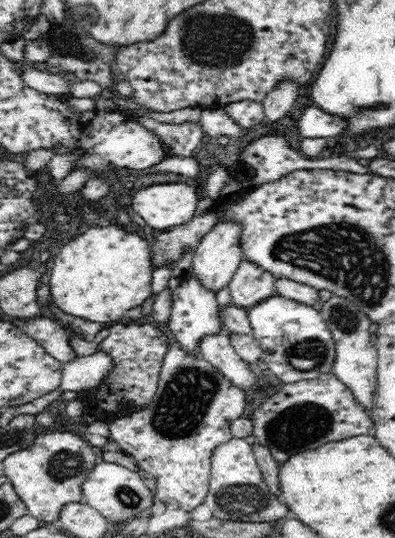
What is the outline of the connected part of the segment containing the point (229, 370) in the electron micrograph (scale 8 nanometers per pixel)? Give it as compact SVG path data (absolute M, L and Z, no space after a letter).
M224 331L202 338L198 348L200 348L201 357L217 368L217 371L225 376L233 387L245 391L255 385L257 377L237 354L229 335Z

